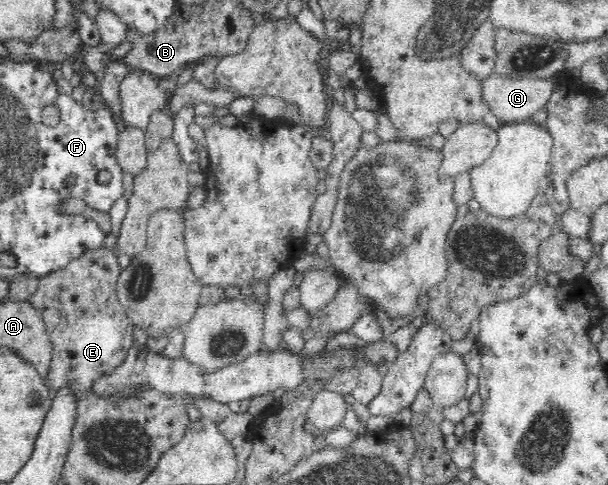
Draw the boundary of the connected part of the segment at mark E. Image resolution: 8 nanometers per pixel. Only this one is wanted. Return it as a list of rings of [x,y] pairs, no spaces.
[[[100,246],[90,248],[80,256],[71,260],[62,269],[48,272],[40,276],[36,291],[30,296],[30,302],[34,309],[42,316],[50,341],[54,346],[50,372],[45,378],[49,396],[53,395],[66,380],[71,380],[75,390],[82,395],[87,393],[92,386],[92,380],[101,373],[110,372],[116,364],[125,360],[128,350],[133,344],[133,323],[126,315],[124,308],[116,299],[117,277],[121,268],[118,265],[117,252],[115,249]]]

